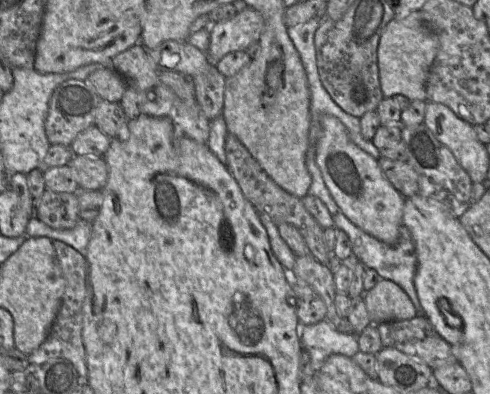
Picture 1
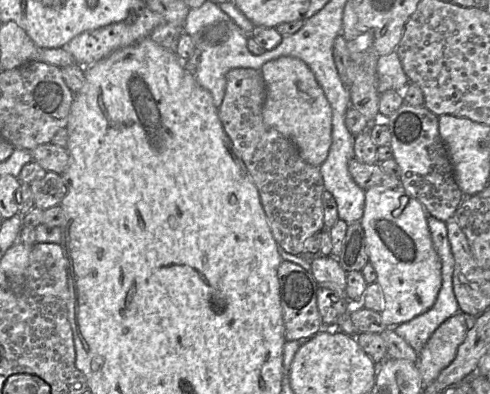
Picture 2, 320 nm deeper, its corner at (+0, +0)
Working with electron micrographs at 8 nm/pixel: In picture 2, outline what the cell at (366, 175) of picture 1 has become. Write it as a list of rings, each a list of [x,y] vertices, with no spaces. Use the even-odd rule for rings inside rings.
[[[371,187],[365,191],[364,213],[360,220],[366,238],[366,252],[376,275],[385,300],[385,308],[380,313],[387,329],[394,330],[400,324],[408,322],[429,310],[435,303],[442,285],[442,264],[433,246],[423,205],[403,188]]]

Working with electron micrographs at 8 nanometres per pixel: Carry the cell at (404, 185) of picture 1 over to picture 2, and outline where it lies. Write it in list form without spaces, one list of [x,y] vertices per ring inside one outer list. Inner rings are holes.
[[[354,157],[348,163],[348,170],[355,183],[364,191],[371,187],[388,189],[402,187],[400,178],[386,174],[379,163],[365,164]]]

